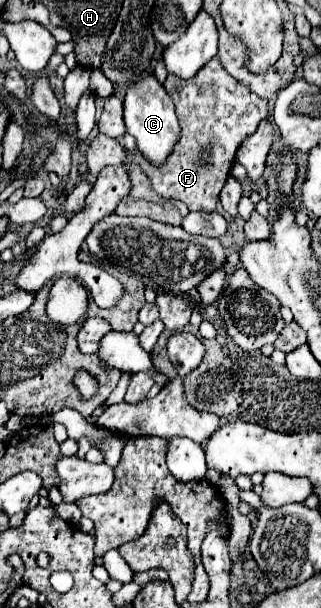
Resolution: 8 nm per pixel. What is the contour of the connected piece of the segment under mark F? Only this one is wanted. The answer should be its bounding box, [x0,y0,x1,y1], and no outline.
[128,57,268,213]

